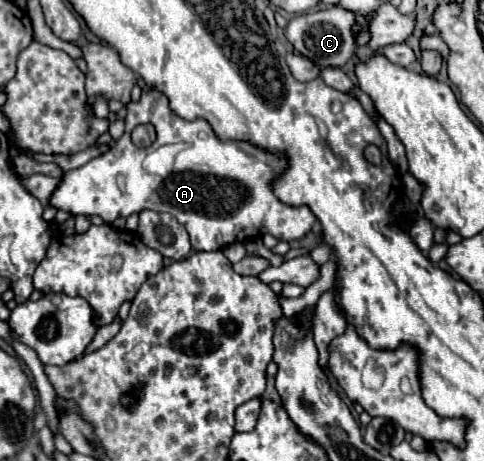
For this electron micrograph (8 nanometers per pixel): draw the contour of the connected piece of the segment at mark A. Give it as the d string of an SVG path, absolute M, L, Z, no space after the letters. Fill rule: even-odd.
M148 90L142 94L138 102L130 102L126 106L128 116L126 116L126 132L124 136L112 146L106 154L90 160L88 164L64 172L58 190L48 200L48 206L56 210L64 210L70 214L84 214L84 216L100 216L104 222L112 224L116 218L128 218L130 214L138 214L140 210L156 210L156 212L168 212L172 214L190 234L190 244L194 250L222 250L224 246L232 242L246 242L252 238L260 238L264 234L272 234L278 240L300 240L304 238L312 226L316 224L316 216L308 206L288 206L280 202L274 192L272 192L272 182L286 170L286 158L284 154L278 152L268 152L264 148L258 148L250 142L222 142L214 134L212 126L206 120L194 120L188 122L180 116L176 116L170 110L168 98L158 92L158 90ZM138 124L152 124L156 128L156 140L147 148L134 146L130 140L132 128ZM174 142L186 142L188 152L182 152L174 164L174 172L166 178L146 174L143 170L143 161L147 154L164 146L164 144L174 144Z

